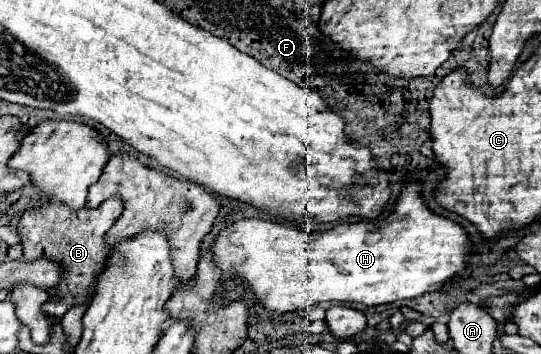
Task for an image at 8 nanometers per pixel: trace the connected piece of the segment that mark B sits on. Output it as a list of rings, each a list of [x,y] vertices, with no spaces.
[[[108,199],[104,201],[100,207],[96,209],[80,209],[80,211],[72,211],[66,205],[58,203],[58,201],[50,201],[48,205],[40,207],[40,209],[32,209],[26,211],[18,223],[18,235],[20,235],[20,243],[24,247],[24,261],[36,261],[40,257],[48,257],[50,261],[58,263],[62,267],[62,281],[56,285],[56,297],[50,297],[48,303],[44,303],[44,313],[48,313],[50,317],[62,317],[70,307],[74,305],[82,305],[88,301],[90,297],[90,285],[94,281],[94,275],[100,271],[100,267],[104,265],[104,257],[108,255],[108,247],[104,243],[104,235],[106,231],[116,223],[116,219],[122,215],[122,203],[120,199]]]

